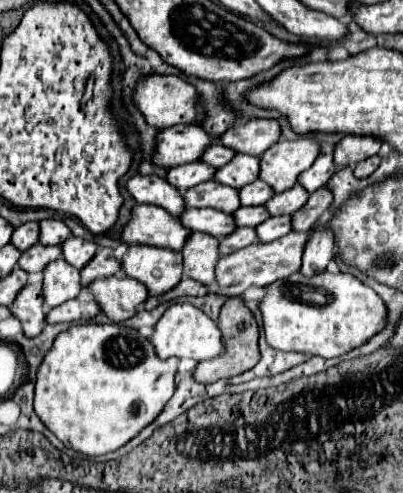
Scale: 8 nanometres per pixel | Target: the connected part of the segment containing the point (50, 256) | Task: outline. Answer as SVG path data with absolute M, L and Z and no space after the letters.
M34 245L32 249L24 251L18 265L28 271L28 273L40 273L46 269L50 261L56 261L62 257L62 247L44 247L44 245Z

